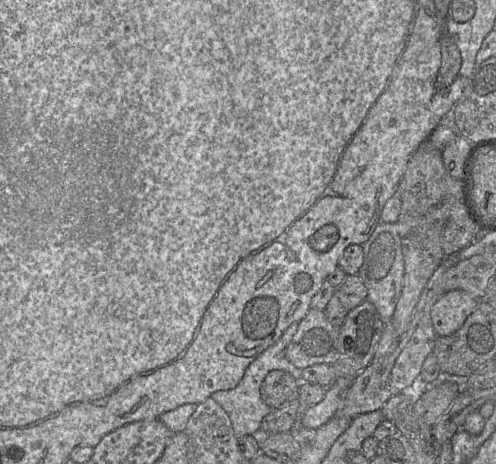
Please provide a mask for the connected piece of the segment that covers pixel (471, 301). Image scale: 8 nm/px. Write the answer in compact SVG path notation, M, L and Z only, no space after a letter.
M463 290L446 292L431 309L431 320L437 336L449 336L456 332L474 311L478 299Z

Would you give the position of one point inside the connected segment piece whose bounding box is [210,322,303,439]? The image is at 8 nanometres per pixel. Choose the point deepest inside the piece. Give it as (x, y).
(244, 405)

